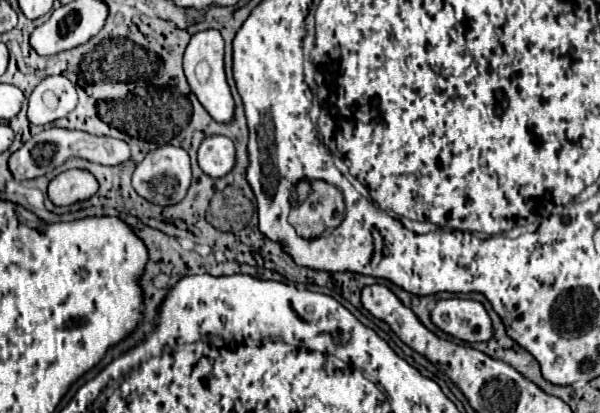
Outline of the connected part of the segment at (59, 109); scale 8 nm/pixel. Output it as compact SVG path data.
M64 76L44 78L28 100L28 120L36 126L52 124L76 108L76 88Z

